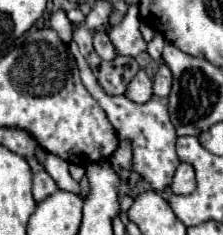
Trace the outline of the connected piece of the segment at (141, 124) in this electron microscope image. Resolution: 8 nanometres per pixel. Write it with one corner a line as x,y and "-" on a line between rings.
70,42
70,52
74,54
76,64
80,68
82,84
92,94
92,98
102,106
102,110
108,114
108,120
112,122
112,126
118,132
118,138
120,140
128,138
132,142
134,170
142,178
146,178
146,182
150,182
152,188
158,190
158,192
164,190
166,186
170,186
172,184
172,176
174,176
180,160
176,156
176,130
174,130
174,126
170,122
168,108
166,108
164,100
152,96
150,102
146,102
146,104
134,104
126,96
108,96
108,94
104,94
104,90
100,90
100,84
96,82
96,76
92,74
90,66
86,64
86,58
78,52
78,46
74,42

